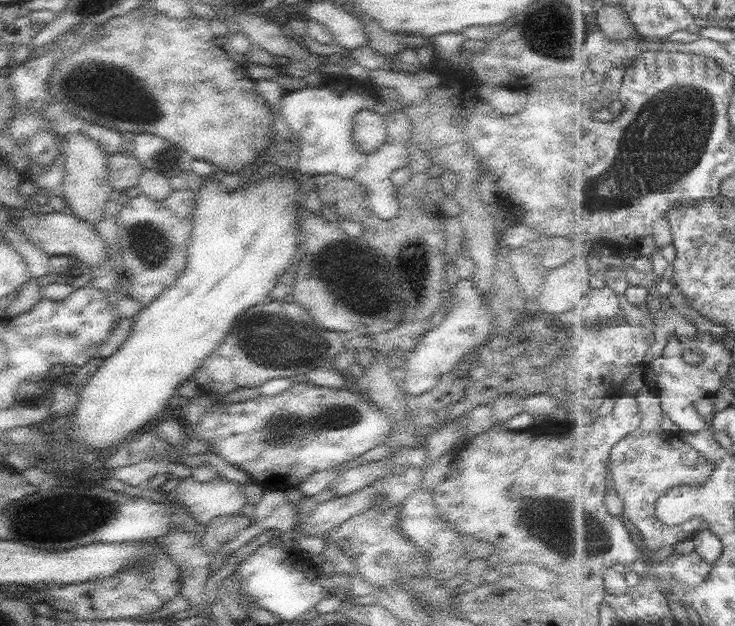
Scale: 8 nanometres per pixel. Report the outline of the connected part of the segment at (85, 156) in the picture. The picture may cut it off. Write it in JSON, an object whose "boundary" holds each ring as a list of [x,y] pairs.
{"boundary":[[[82,132],[68,134],[64,140],[63,153],[65,156],[64,178],[62,182],[65,203],[70,205],[70,212],[78,219],[96,225],[102,221],[106,204],[110,201],[113,188],[108,178],[108,161],[100,143],[90,139]]]}

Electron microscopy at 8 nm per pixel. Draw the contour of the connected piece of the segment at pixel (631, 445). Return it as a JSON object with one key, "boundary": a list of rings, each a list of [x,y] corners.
{"boundary":[[[637,428],[622,442],[616,444],[616,450],[610,455],[612,456],[610,472],[614,476],[611,480],[616,484],[616,492],[625,500],[623,516],[640,530],[647,550],[655,553],[665,546],[693,540],[700,532],[698,528],[702,524],[702,517],[694,517],[681,525],[668,526],[655,518],[654,506],[658,498],[664,496],[670,488],[702,486],[710,480],[710,476],[714,474],[714,465],[708,461],[705,454],[682,440],[679,434],[669,436],[662,431],[646,432],[642,428]]]}

